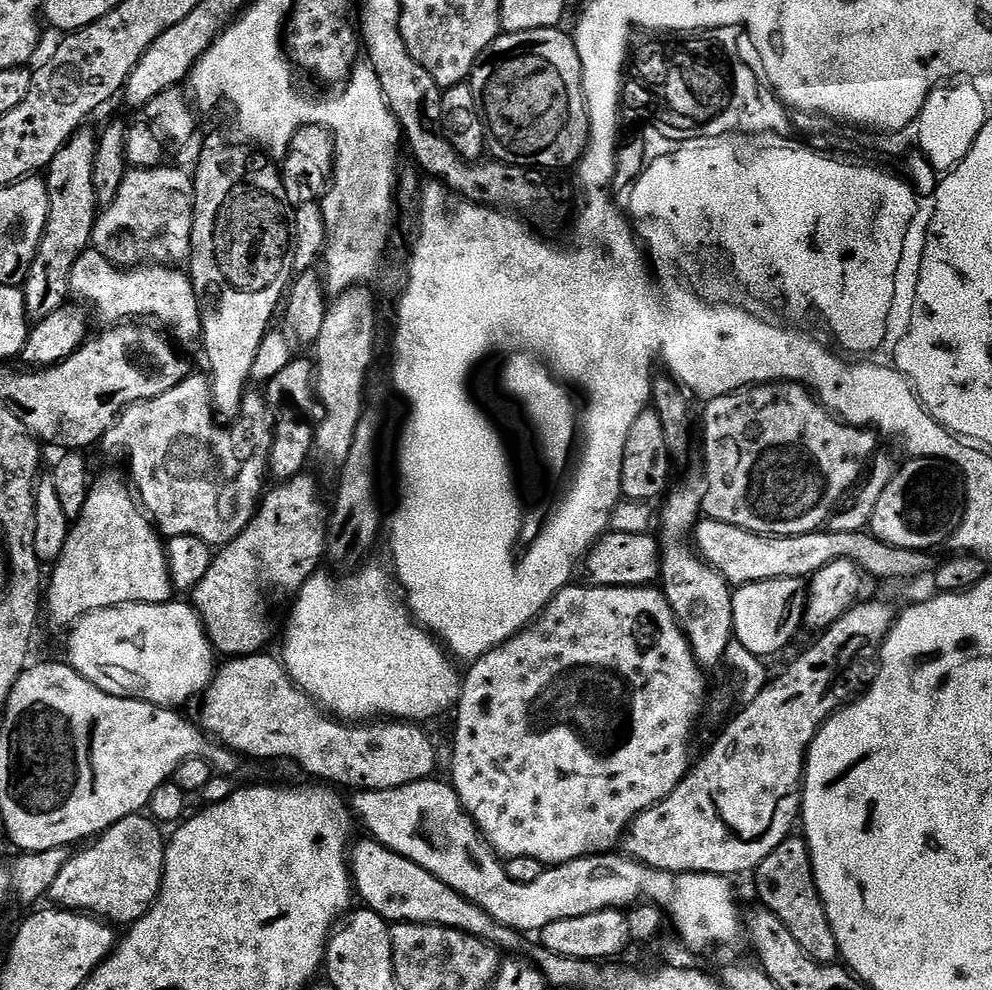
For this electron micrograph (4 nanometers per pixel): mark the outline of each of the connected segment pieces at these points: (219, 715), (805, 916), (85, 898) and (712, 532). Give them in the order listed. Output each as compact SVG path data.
M269 654L238 656L217 667L212 683L202 694L201 729L213 741L252 760L293 760L304 772L317 776L317 781L341 789L381 792L427 780L436 768L436 748L416 722L341 722L325 714L315 700L300 689L284 669L283 663Z
M803 835L787 836L773 852L762 858L762 862L754 869L755 876L756 892L760 895L759 903L770 909L782 922L782 926L786 926L786 930L794 934L794 942L802 946L805 954L819 964L837 963L840 955L838 938L834 938L830 918L820 901L810 850Z
M144 814L122 818L122 822L110 826L87 846L81 847L77 856L76 853L69 855L66 866L62 866L62 870L58 870L58 878L54 878L54 886L48 891L47 899L53 905L91 914L113 926L135 924L156 905L156 899L160 897L166 847L166 836L160 833L160 829L161 825L156 820Z
M704 518L696 525L694 547L700 559L722 574L722 578L726 578L733 586L782 578L804 580L822 570L822 566L830 566L830 562L839 560L854 562L861 573L868 575L869 572L876 580L908 580L923 572L931 573L934 568L934 560L928 557L931 555L927 551L890 546L868 530L854 534L817 530L797 536L763 536L738 526L730 526L730 522Z

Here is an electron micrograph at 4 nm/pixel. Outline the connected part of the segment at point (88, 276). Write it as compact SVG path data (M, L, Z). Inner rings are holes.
M89 250L80 255L78 262L74 262L74 270L70 270L68 290L77 301L87 305L94 316L96 311L97 318L104 326L132 322L135 321L135 316L149 316L150 319L165 324L169 328L167 331L177 341L180 339L184 344L192 344L201 339L200 300L191 279L185 273L183 276L175 267L149 263L147 266L125 270L112 264L102 253Z

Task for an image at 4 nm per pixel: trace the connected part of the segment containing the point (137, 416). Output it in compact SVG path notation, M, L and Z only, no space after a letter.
M190 374L174 390L158 398L131 404L120 413L116 425L104 435L102 448L108 452L128 451L131 487L153 524L165 537L193 536L213 546L223 546L238 538L256 516L256 509L266 491L264 476L269 475L268 459L274 442L276 420L263 395L245 395L240 415L228 428L220 428L212 406L212 385L207 375Z

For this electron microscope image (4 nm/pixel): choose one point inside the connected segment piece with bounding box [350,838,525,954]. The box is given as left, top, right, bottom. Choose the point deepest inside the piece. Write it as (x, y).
(399, 891)

